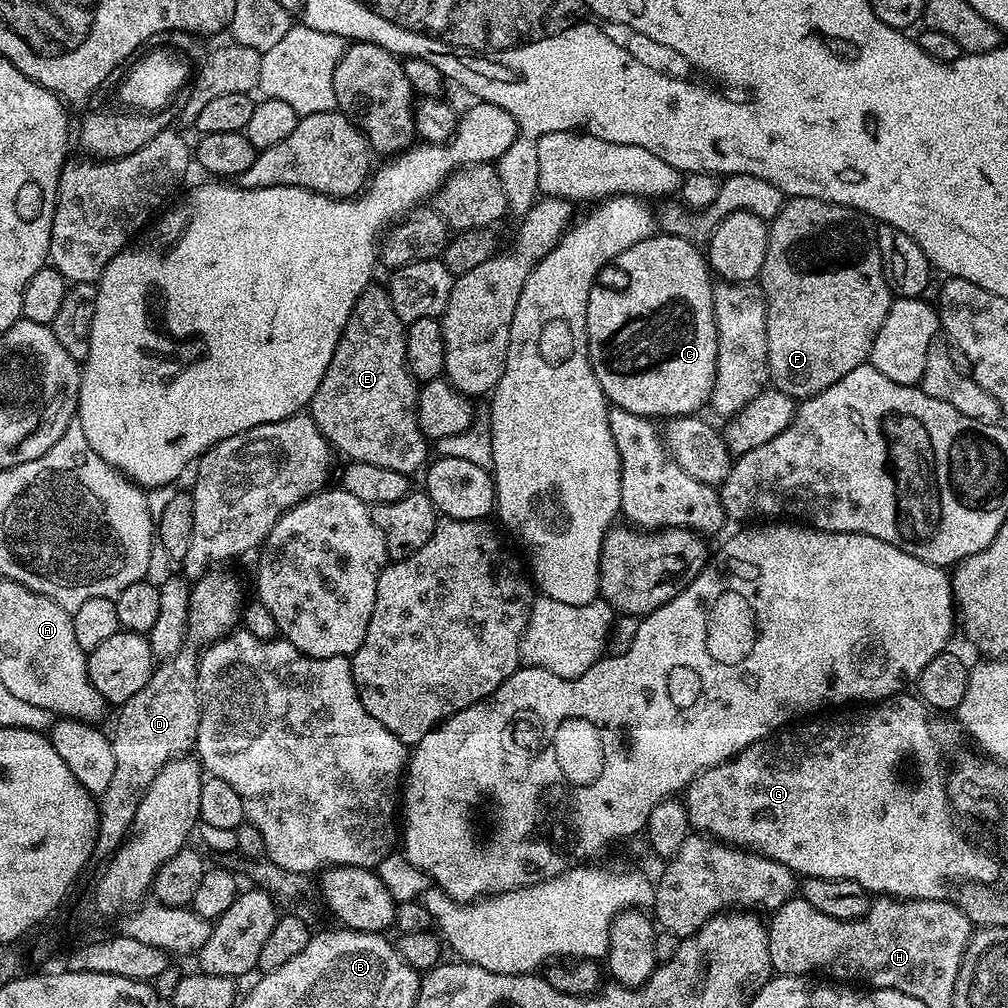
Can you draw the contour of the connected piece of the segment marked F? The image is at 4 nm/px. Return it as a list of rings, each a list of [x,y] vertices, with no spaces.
[[[805,196],[791,197],[785,203],[783,210],[770,221],[766,258],[762,262],[758,283],[768,299],[768,379],[771,387],[782,390],[793,398],[816,396],[822,390],[834,386],[838,378],[846,378],[850,370],[854,370],[859,364],[868,360],[870,350],[874,346],[874,338],[878,338],[878,330],[882,330],[882,322],[886,322],[886,314],[894,299],[892,290],[884,277],[884,263],[876,237],[877,227],[877,221],[867,216],[865,212],[858,211],[857,208],[850,208],[846,204],[831,204],[825,200]]]

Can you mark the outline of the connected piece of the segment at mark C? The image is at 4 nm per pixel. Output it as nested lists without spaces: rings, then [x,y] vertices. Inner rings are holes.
[[[653,234],[636,244],[628,244],[625,252],[617,258],[616,264],[628,275],[628,285],[619,292],[616,288],[597,286],[590,290],[590,302],[586,306],[586,330],[588,331],[588,357],[592,363],[594,374],[602,386],[605,396],[615,407],[626,410],[630,414],[638,414],[649,418],[666,416],[665,418],[690,416],[699,413],[699,408],[712,399],[712,387],[716,378],[718,362],[718,330],[714,318],[714,302],[712,301],[713,273],[708,267],[705,253],[691,240],[683,240],[680,236]]]

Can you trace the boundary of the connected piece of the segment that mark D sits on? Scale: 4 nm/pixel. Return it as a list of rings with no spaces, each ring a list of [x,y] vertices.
[[[185,646],[178,654],[174,654],[170,659],[157,663],[152,669],[152,676],[124,704],[119,705],[116,716],[116,725],[110,728],[112,745],[114,746],[114,775],[110,781],[110,786],[98,797],[98,807],[100,809],[100,821],[98,822],[98,834],[96,835],[97,857],[111,857],[113,852],[117,852],[120,845],[128,836],[134,822],[134,814],[138,814],[138,802],[150,790],[154,778],[158,778],[158,770],[166,766],[175,756],[182,756],[193,751],[196,739],[198,738],[198,726],[200,725],[200,690],[196,686],[196,665],[198,663],[197,649]]]

